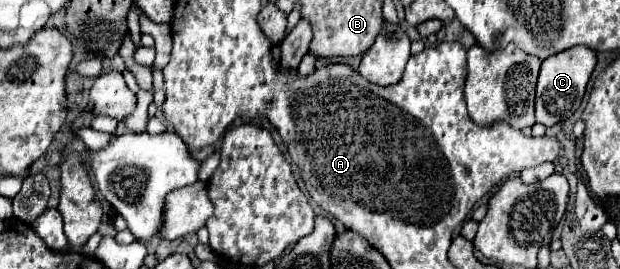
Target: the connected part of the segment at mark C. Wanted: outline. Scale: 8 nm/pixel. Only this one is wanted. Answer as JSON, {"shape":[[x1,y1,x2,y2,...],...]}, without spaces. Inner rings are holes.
{"shape":[[573,47,569,51,557,53,553,57,547,57,541,63,541,73,537,81,537,95,535,95,535,121,543,123,545,127,553,127,555,123,561,123,569,119,575,109,579,107,587,81,595,69,595,53,589,47]]}

